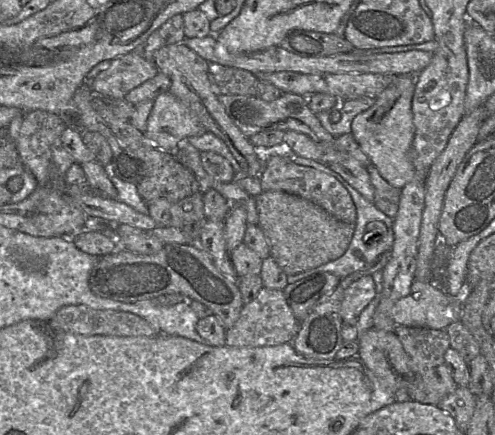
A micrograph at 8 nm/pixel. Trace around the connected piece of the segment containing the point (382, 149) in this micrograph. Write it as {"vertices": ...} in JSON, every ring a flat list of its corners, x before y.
{"vertices":[[398,75,395,82,375,99,374,105,355,116,351,124,351,133,362,151,382,178,399,189,415,176,411,161,411,145,415,133,411,102,415,84,416,75]]}

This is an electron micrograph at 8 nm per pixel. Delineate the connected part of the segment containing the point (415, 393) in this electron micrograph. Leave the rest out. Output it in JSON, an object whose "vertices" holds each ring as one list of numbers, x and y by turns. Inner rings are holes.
{"vertices":[[396,325,394,333,410,359,410,368,405,374,406,391,409,399,423,404,439,406,442,399,458,387,444,358,446,350,450,347,447,331]]}

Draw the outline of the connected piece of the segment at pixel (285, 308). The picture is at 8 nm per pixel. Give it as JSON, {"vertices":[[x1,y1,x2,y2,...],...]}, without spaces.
{"vertices":[[263,287,258,295,244,304,235,324,225,333,225,345,230,347,263,347,291,343,300,323,287,304,283,291]]}

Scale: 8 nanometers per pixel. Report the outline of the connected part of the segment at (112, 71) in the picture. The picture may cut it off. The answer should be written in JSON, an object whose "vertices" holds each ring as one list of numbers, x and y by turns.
{"vertices":[[132,51,111,60,109,68,90,82,90,88,98,96,124,98,129,91,157,73,158,68,153,60,147,60]]}

